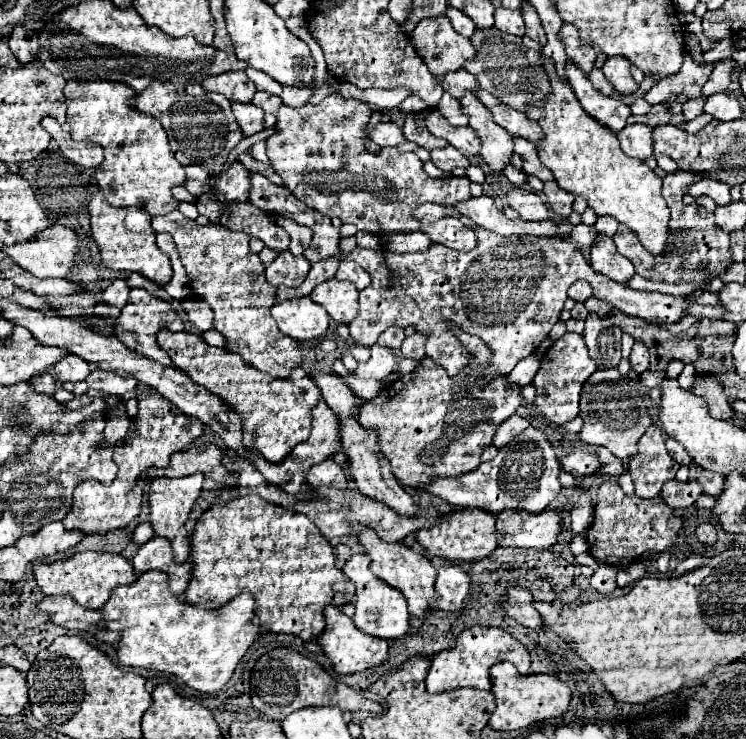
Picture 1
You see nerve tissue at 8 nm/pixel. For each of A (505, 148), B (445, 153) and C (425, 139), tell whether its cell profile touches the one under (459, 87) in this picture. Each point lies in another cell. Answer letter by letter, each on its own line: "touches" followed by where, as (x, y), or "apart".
A: touches (463, 93)
B: apart
C: apart

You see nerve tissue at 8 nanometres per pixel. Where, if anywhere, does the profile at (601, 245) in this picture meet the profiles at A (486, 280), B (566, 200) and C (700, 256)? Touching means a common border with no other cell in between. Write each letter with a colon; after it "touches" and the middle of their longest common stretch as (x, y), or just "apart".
A: touches (602, 273)
B: apart
C: touches (623, 254)

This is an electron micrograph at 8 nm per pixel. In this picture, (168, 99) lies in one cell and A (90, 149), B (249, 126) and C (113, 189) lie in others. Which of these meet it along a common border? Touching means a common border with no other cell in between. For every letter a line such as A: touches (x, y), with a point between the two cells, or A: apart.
A: apart
B: touches (236, 120)
C: touches (163, 129)

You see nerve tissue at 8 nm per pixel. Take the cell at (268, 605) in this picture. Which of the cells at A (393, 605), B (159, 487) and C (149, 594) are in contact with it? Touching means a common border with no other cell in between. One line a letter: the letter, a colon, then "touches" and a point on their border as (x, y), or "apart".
A: touches (350, 580)
B: touches (190, 547)
C: touches (228, 601)

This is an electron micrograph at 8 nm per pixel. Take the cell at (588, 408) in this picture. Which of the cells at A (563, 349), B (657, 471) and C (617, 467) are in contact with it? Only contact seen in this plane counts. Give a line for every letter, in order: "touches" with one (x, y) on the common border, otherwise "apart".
A: touches (583, 386)
B: touches (638, 442)
C: touches (613, 453)

